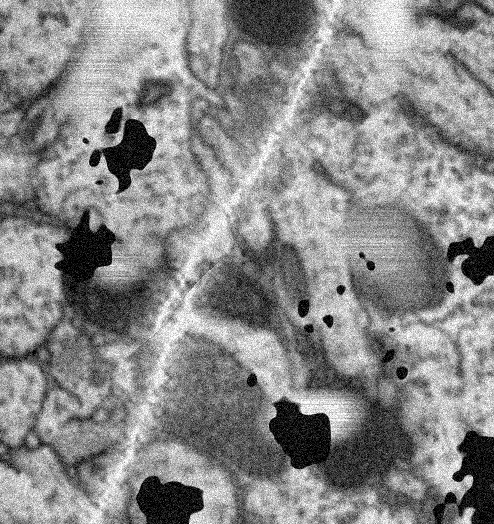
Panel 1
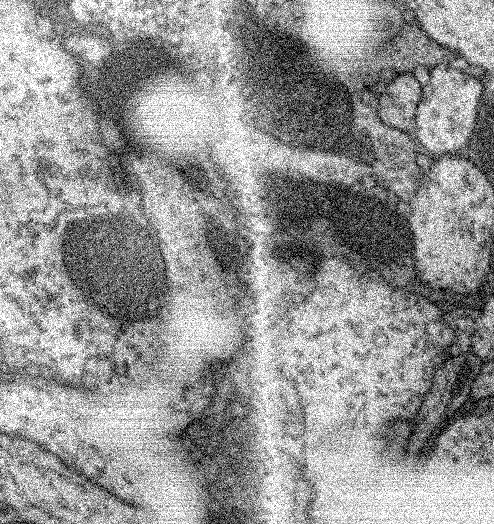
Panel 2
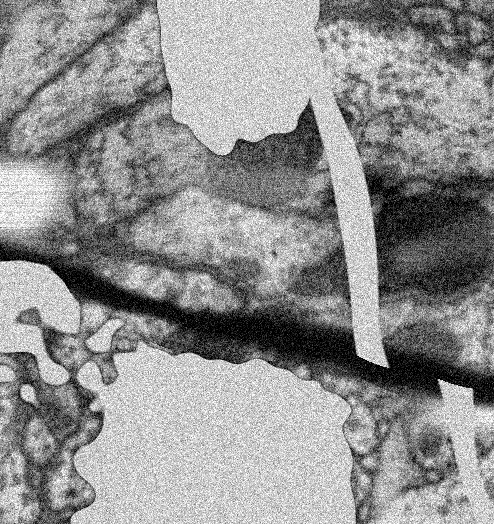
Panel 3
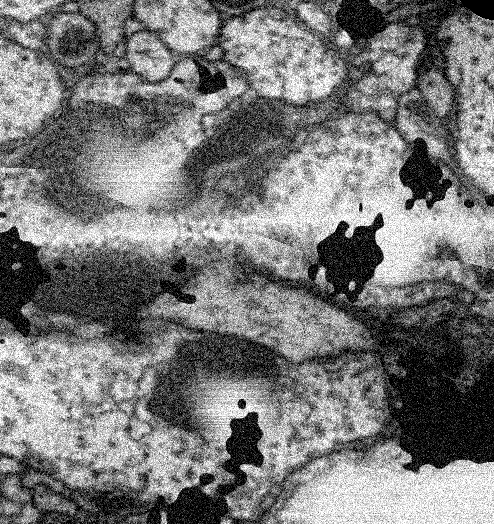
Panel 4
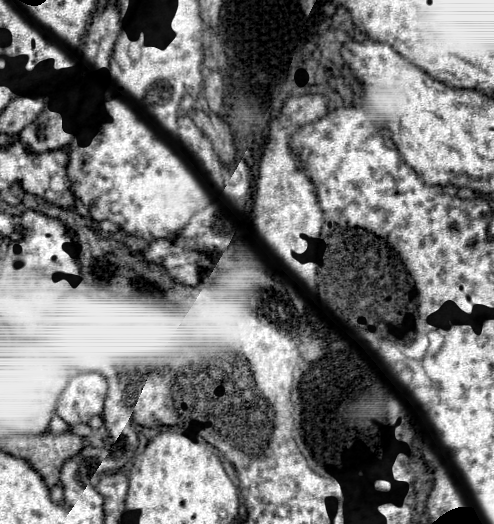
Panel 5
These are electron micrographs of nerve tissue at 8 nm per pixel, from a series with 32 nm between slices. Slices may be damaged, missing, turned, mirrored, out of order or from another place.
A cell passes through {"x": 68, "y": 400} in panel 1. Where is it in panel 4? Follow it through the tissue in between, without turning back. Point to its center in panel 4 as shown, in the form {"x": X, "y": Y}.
{"x": 146, "y": 56}

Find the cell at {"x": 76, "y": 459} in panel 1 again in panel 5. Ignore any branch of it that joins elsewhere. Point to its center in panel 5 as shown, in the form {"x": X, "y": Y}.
{"x": 47, "y": 453}

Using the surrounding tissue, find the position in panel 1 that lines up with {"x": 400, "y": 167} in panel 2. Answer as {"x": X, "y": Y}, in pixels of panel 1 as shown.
{"x": 65, "y": 350}

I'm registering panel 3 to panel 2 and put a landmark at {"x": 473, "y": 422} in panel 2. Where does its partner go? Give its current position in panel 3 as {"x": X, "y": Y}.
{"x": 10, "y": 406}

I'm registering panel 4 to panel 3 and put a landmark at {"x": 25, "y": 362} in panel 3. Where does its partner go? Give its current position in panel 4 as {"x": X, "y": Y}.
{"x": 456, "y": 167}

